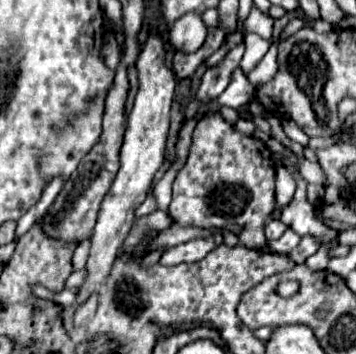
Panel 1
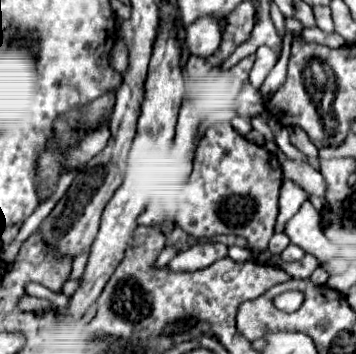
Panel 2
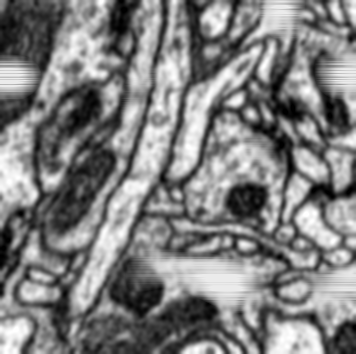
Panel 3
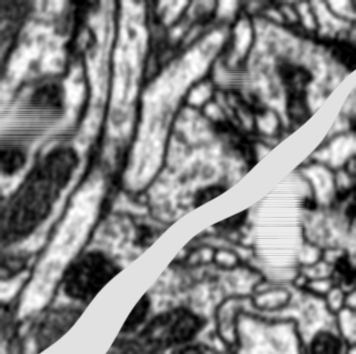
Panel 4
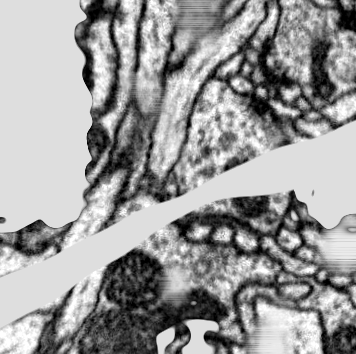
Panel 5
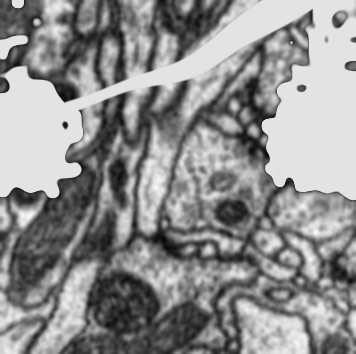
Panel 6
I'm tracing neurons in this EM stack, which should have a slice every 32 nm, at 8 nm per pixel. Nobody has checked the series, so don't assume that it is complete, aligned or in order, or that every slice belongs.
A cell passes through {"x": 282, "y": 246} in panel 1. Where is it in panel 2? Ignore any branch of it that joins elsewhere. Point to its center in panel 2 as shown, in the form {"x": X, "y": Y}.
{"x": 294, "y": 253}

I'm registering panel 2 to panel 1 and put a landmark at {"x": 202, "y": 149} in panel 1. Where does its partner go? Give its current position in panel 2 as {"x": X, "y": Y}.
{"x": 210, "y": 158}

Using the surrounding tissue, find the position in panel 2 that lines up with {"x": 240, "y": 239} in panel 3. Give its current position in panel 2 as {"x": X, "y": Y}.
{"x": 234, "y": 249}

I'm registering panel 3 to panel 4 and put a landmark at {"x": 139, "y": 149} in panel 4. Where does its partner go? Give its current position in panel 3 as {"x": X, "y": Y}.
{"x": 176, "y": 150}

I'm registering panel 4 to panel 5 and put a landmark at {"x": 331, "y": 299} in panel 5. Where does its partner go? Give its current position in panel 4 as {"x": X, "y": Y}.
{"x": 308, "y": 306}

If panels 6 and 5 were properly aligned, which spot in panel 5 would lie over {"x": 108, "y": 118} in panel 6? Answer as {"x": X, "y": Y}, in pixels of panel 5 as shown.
{"x": 121, "y": 78}

